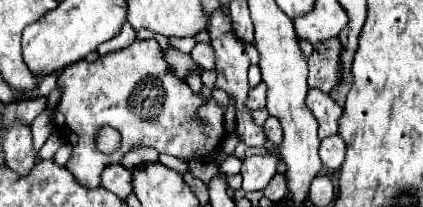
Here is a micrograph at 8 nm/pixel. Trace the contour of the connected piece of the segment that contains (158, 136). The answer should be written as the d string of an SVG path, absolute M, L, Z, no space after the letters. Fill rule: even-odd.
M135 39L129 47L101 55L93 63L77 61L57 75L57 87L61 89L61 99L55 107L55 129L61 131L73 147L67 169L83 187L89 189L99 185L99 177L105 165L119 163L121 157L135 145L155 147L159 153L169 153L183 161L203 161L203 157L211 157L215 153L225 135L223 109L215 101L205 101L201 95L195 95L185 81L169 73L161 47L155 39ZM103 127L113 127L121 133L119 149L109 155L97 149L97 133Z

